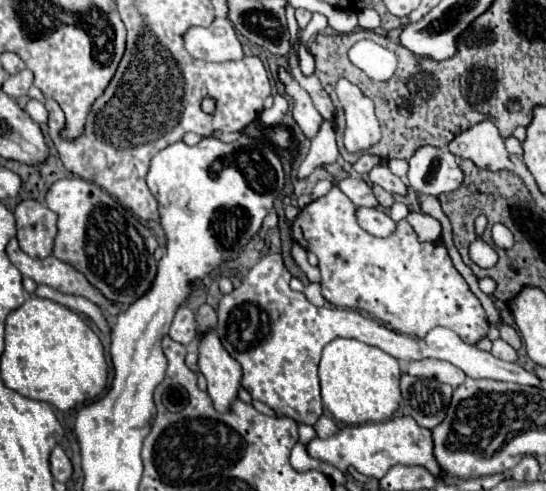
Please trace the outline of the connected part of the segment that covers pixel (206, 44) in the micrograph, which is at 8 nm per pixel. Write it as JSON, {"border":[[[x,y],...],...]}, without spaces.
{"border":[[[216,18],[208,28],[190,28],[184,36],[190,56],[208,62],[242,60],[244,50],[228,18]]]}

